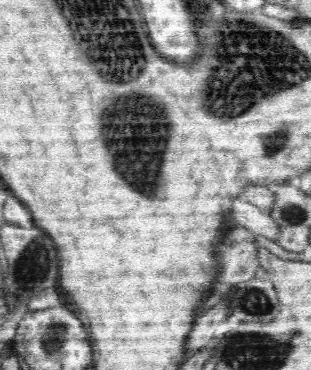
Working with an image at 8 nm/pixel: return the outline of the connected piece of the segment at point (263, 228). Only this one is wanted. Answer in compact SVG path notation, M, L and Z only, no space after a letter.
M234 198L232 218L256 236L262 235L275 242L275 238L279 235L278 225L266 211L248 202L242 202L240 198Z

